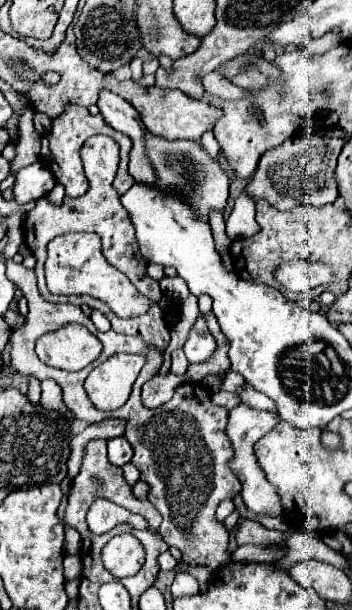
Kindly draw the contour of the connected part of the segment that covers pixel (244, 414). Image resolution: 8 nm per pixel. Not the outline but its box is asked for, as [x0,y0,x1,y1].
[226,403,282,515]

